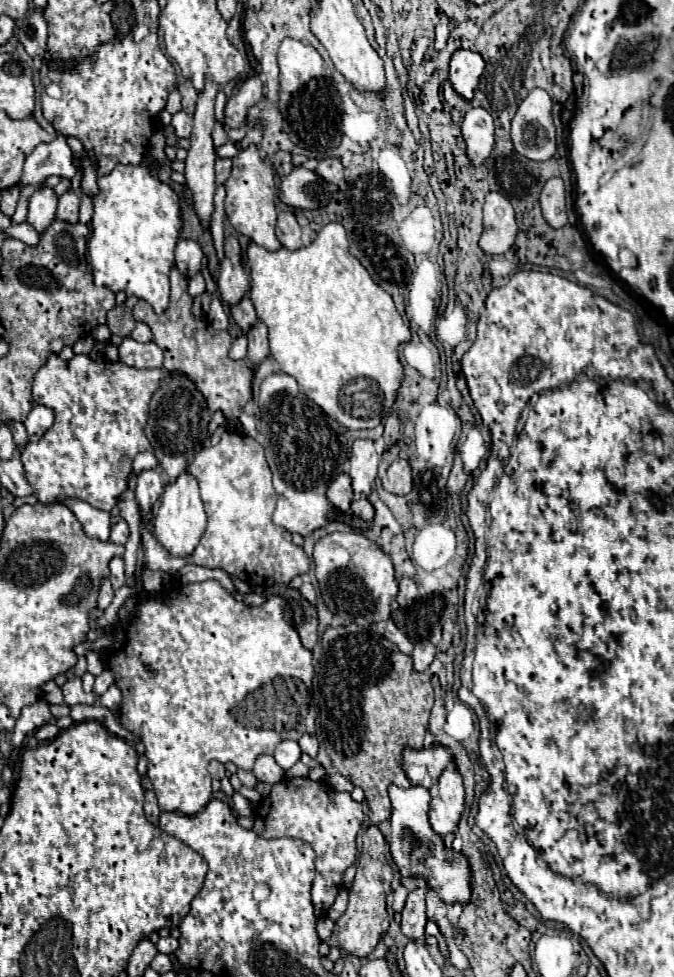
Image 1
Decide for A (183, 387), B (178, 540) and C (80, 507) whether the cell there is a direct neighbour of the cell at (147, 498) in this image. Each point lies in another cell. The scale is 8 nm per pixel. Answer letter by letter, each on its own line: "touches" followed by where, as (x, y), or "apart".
A: touches (162, 474)
B: touches (159, 500)
C: apart

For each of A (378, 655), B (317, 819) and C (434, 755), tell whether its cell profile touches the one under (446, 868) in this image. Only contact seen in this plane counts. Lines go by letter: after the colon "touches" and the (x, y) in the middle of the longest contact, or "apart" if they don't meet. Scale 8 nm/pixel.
A: touches (389, 796)
B: apart
C: touches (422, 786)

